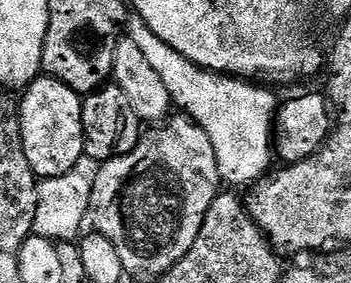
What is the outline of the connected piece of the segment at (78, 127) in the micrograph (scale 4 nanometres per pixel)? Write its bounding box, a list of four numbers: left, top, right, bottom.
[18,76,86,179]

